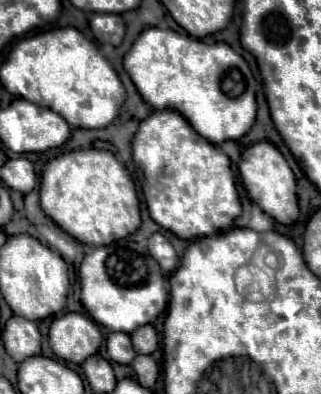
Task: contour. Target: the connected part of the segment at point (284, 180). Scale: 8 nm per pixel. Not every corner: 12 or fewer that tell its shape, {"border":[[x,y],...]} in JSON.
{"border":[[270,142],[242,152],[240,178],[276,222],[298,218],[296,178]]}

